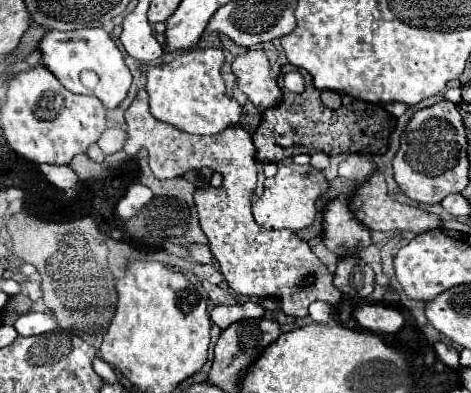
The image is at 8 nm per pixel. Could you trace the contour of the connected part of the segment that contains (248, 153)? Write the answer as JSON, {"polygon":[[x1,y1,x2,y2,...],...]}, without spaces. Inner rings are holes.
{"polygon":[[140,90,126,110,126,134,126,154,134,156,140,148,146,148,150,168,156,178,179,177,188,170,199,170,206,166,224,176,224,184,220,188,196,190,194,198,202,232,210,242,210,250,220,266,222,276,228,280,234,292,258,298,280,298,284,314,294,318,308,316,308,306,314,300,324,300,328,304,340,302,342,296,332,284,332,274,312,254,308,242,298,238,292,230,266,230,254,222,252,194,256,188,258,170,256,148,248,130,242,126,232,126,228,132,220,132,220,136,192,136,180,132,178,128,154,120,148,108,148,96,144,90],[306,274,316,274,316,282,308,288,300,288,300,280]]}

